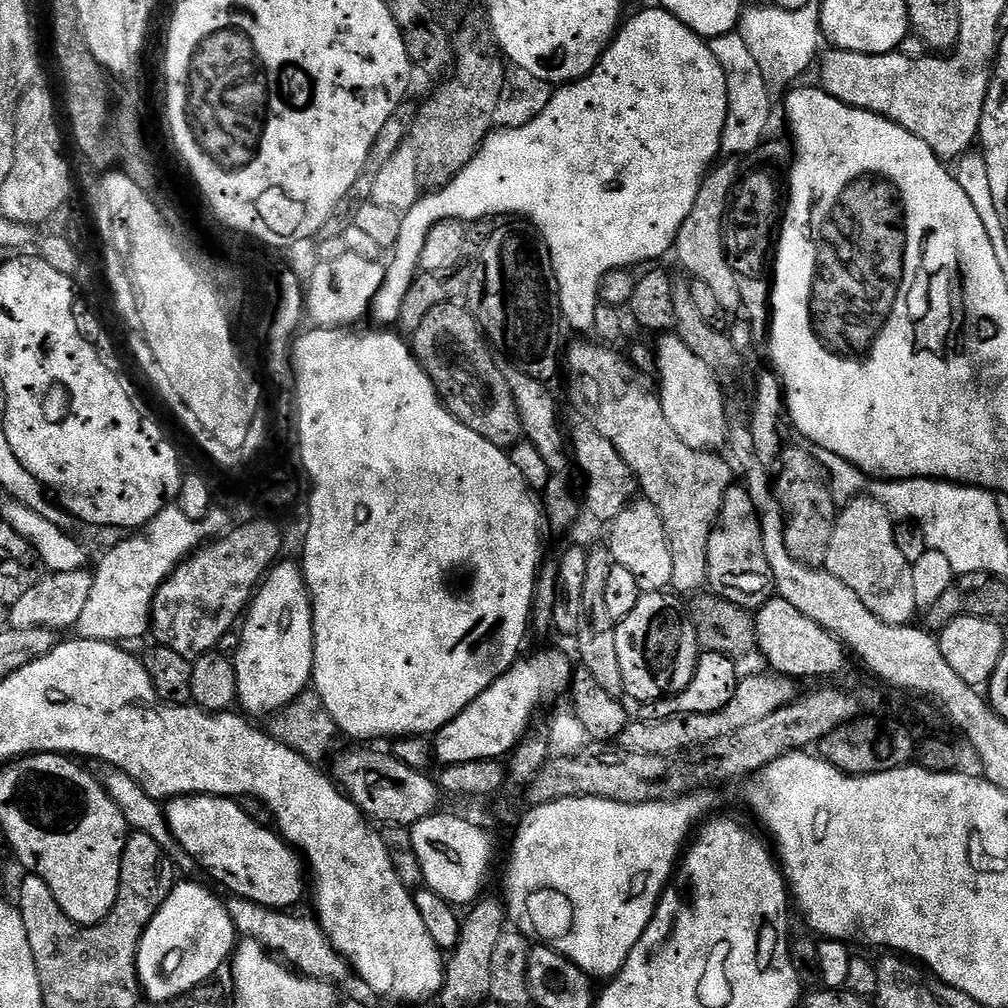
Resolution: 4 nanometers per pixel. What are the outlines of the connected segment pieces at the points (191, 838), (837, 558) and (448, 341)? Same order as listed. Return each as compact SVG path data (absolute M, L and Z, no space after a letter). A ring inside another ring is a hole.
M207 794L173 796L167 801L166 815L176 841L196 859L201 869L205 868L222 887L229 888L233 897L260 904L263 908L288 910L293 907L291 904L303 898L304 892L306 896L306 876L302 871L301 857L279 831L254 822L254 818L246 815L235 799Z
M861 494L839 509L832 525L832 537L828 543L824 567L830 574L846 582L846 586L850 586L850 590L854 590L854 594L858 594L858 598L866 602L866 608L882 618L882 622L913 623L912 615L918 612L913 564L902 558L894 543L893 517L871 496Z
M453 302L434 306L434 310L422 318L422 326L411 333L410 347L432 380L445 408L470 426L474 434L482 434L482 438L494 442L494 446L510 450L524 436L518 406L514 406L514 394L510 394L504 369L499 363L496 365L493 349L481 332L475 315L462 305Z

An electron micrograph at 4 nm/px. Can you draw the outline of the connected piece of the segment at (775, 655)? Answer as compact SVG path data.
M770 598L761 608L755 609L757 649L773 673L796 676L832 676L844 668L846 649L837 636L830 635L818 622L802 614L790 602Z

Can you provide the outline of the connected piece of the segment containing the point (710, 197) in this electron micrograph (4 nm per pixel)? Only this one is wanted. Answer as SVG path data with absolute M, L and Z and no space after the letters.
M717 163L705 176L698 190L698 198L694 198L694 210L690 210L686 222L682 222L680 232L676 236L674 256L680 259L680 264L689 272L689 277L707 282L713 288L718 302L722 302L725 313L731 314L731 312L741 311L742 293L738 290L738 278L730 266L724 249L722 226L728 209L728 199L732 193L732 187L736 184L738 168L735 163L724 163L728 164Z

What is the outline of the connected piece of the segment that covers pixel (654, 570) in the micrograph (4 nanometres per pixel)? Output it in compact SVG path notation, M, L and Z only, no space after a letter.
M636 498L607 525L606 547L613 564L626 566L634 574L641 593L662 592L671 585L674 558L670 558L670 542L662 526L662 514L646 499Z

